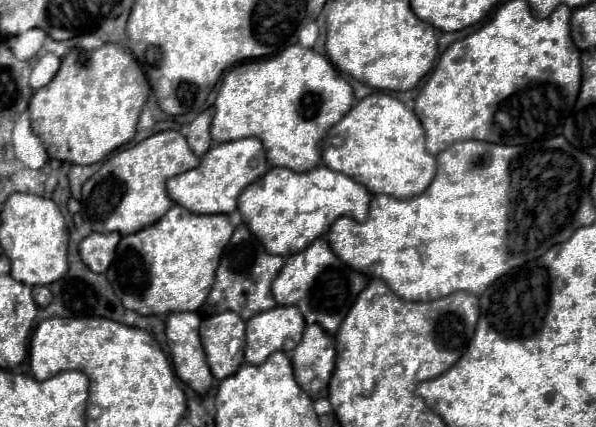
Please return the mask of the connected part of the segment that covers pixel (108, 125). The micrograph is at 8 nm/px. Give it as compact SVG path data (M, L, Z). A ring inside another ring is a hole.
M116 44L92 52L70 52L54 80L36 90L30 100L34 134L44 142L48 156L72 164L96 164L130 142L150 94L150 84L132 54Z

